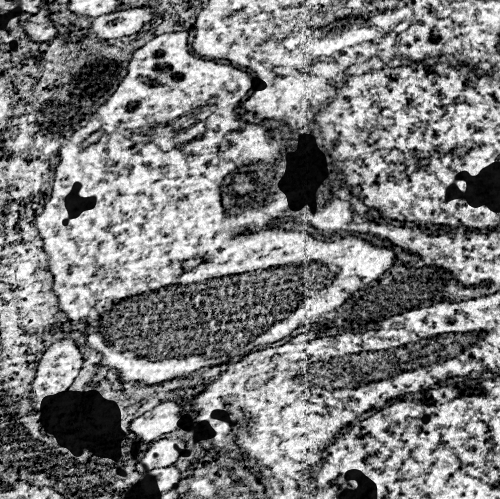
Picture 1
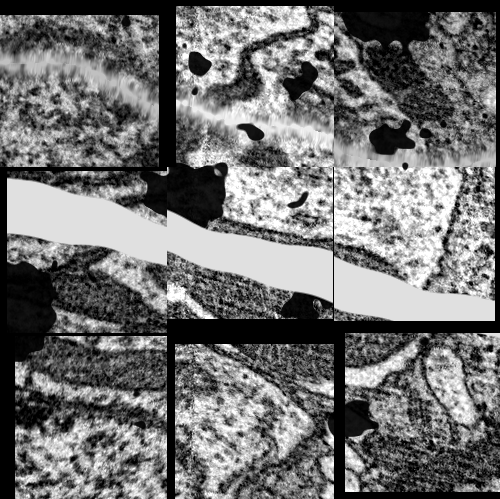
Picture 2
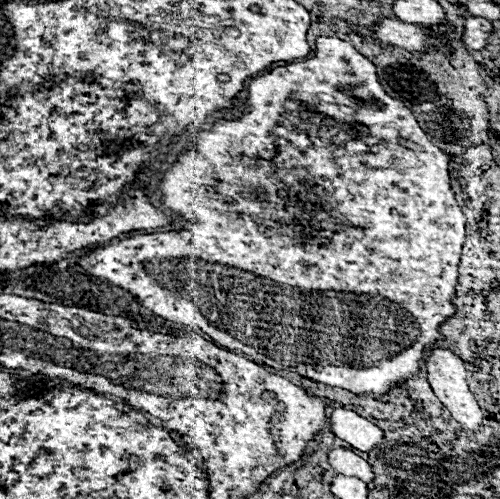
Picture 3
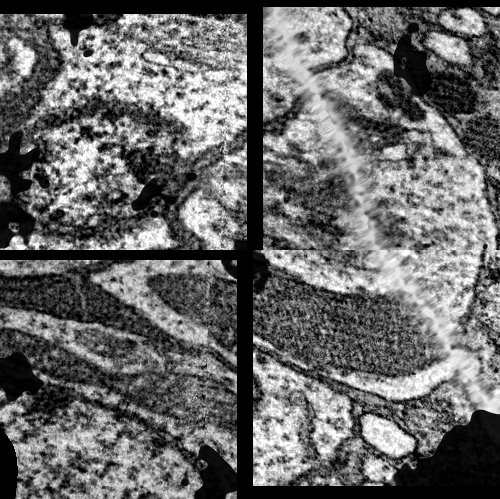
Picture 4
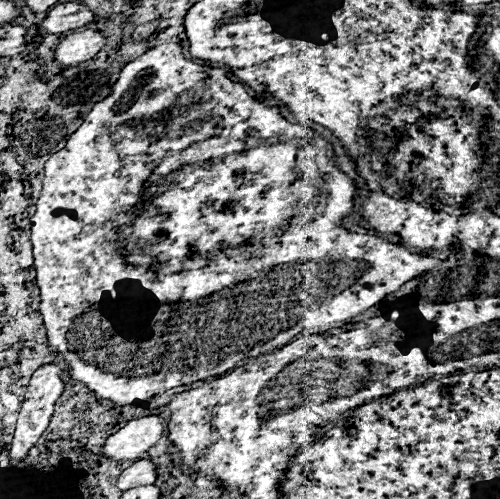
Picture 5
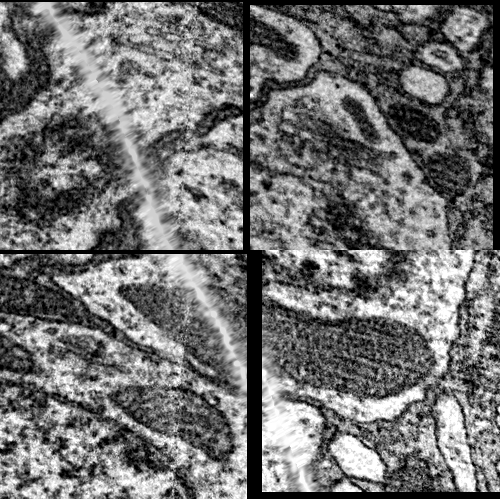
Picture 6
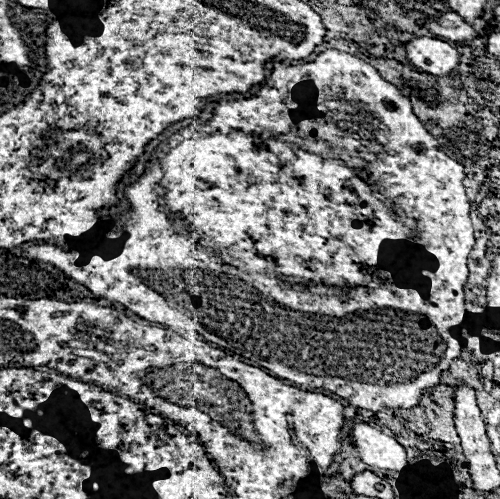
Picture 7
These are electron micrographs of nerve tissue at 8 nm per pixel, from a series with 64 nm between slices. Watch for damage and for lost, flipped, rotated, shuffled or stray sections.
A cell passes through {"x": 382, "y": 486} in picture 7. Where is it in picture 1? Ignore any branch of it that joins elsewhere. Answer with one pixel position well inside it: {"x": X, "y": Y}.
{"x": 165, "y": 452}

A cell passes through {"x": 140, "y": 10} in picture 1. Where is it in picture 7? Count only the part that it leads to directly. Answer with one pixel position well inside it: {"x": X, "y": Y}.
{"x": 435, "y": 56}

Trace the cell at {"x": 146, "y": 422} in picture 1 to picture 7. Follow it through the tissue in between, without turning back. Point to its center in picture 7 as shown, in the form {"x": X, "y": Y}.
{"x": 377, "y": 449}

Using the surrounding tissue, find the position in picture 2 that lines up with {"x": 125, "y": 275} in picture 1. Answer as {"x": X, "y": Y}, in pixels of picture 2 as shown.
{"x": 369, "y": 232}

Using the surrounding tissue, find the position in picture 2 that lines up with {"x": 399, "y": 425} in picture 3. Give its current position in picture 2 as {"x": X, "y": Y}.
{"x": 398, "y": 426}

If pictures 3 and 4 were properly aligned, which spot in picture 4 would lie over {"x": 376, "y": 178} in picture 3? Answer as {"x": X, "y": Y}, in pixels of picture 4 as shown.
{"x": 409, "y": 184}

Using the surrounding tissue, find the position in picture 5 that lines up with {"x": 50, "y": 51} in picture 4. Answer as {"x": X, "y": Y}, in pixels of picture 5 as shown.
{"x": 482, "y": 33}

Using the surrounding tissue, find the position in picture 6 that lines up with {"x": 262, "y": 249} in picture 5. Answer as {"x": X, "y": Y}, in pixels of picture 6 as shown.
{"x": 223, "y": 265}

